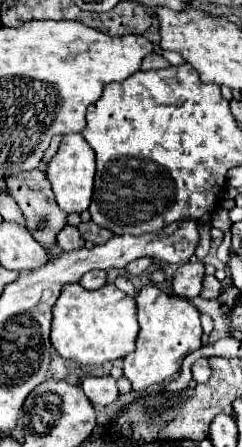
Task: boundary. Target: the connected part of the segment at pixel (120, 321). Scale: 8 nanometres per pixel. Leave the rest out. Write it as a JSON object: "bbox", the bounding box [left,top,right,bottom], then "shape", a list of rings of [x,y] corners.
{"bbox":[51,284,139,364],"shape":[[[67,284],[53,306],[51,344],[67,360],[79,364],[103,364],[125,358],[135,350],[139,334],[135,298],[127,298],[117,286],[107,284],[99,290],[85,290],[81,284]]]}

